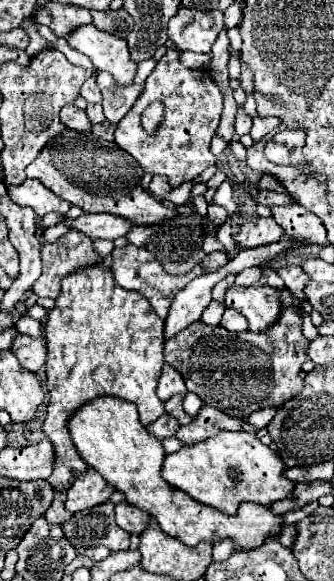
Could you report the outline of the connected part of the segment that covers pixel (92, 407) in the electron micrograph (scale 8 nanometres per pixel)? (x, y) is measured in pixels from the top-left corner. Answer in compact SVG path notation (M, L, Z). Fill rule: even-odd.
M99 396L91 402L85 402L67 422L71 440L79 452L79 456L93 466L107 482L111 482L117 490L125 492L125 500L147 510L157 518L163 532L179 538L187 546L197 546L197 542L217 542L221 538L231 538L237 544L237 550L253 550L265 542L267 536L281 532L281 516L275 516L269 508L259 504L239 504L237 514L229 516L219 510L211 510L211 506L203 506L193 498L187 498L181 490L167 486L161 478L161 464L165 458L165 450L161 440L155 438L147 428L143 428L135 404Z

